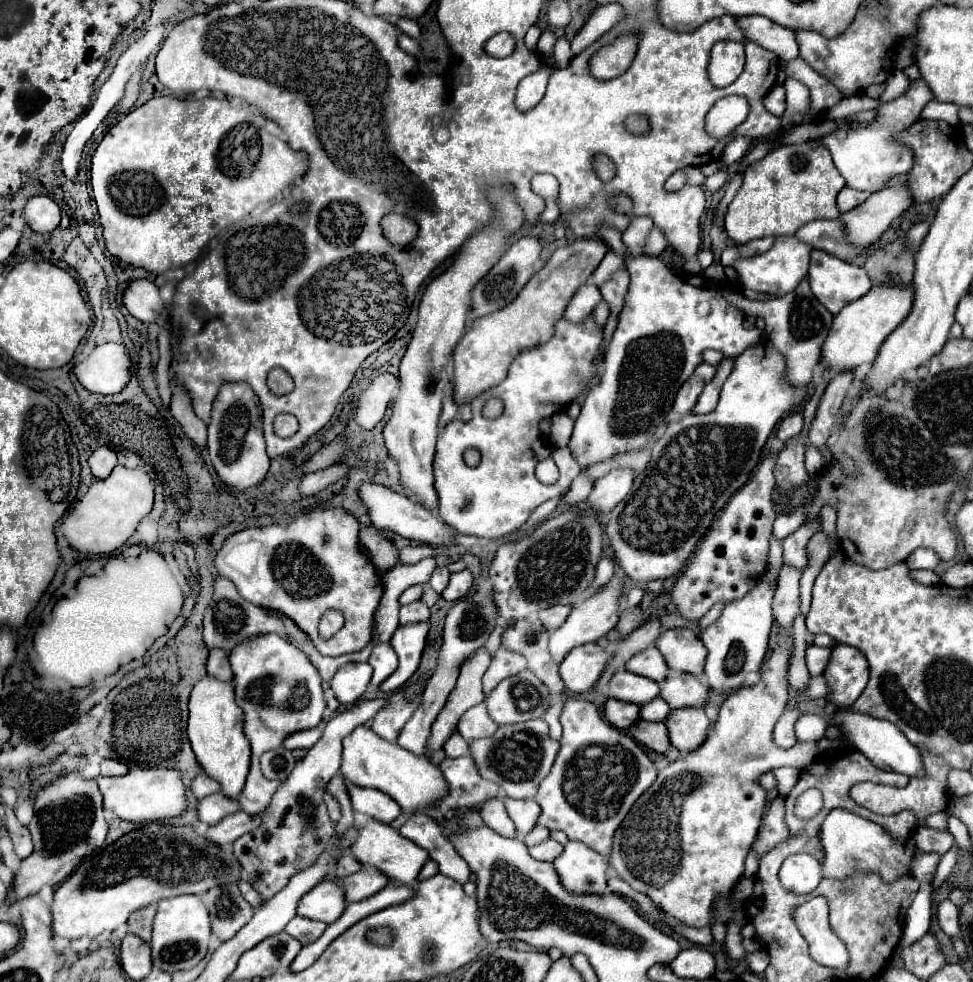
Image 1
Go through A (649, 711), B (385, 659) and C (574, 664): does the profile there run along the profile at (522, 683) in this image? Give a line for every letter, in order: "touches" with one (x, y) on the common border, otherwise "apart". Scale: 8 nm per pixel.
A: apart
B: apart
C: apart

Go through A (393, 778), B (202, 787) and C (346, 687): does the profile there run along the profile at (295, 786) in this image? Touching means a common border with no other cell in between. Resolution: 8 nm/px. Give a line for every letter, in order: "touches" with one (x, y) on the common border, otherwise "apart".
A: touches (342, 746)
B: apart
C: touches (357, 702)

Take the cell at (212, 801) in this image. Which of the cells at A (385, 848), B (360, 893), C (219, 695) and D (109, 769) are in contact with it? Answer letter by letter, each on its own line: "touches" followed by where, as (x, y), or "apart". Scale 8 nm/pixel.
A: apart
B: apart
C: touches (228, 797)
D: apart

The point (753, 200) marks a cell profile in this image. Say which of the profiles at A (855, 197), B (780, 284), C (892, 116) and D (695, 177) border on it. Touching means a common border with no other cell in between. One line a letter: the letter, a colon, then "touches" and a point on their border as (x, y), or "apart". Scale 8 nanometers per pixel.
A: touches (836, 198)
B: touches (784, 236)
C: touches (832, 161)
D: apart

